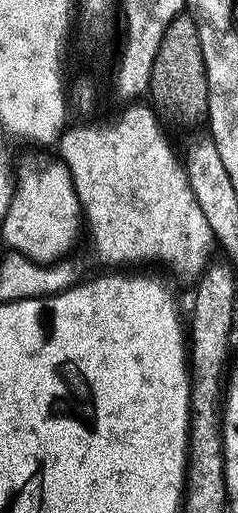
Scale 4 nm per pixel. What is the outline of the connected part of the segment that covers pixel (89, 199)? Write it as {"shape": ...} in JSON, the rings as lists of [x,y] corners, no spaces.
{"shape":[[[134,101],[129,104],[130,107],[115,123],[98,123],[95,127],[74,127],[63,130],[56,146],[60,154],[61,162],[66,164],[70,170],[70,176],[74,182],[74,188],[78,194],[78,200],[82,206],[82,217],[84,220],[85,234],[90,234],[90,247],[94,250],[94,255],[106,265],[126,265],[122,263],[142,263],[145,259],[159,259],[162,263],[167,263],[176,274],[182,279],[197,280],[198,276],[206,269],[207,263],[211,262],[213,251],[216,251],[214,234],[208,225],[208,220],[204,217],[204,212],[200,210],[200,204],[196,202],[196,193],[192,193],[192,185],[186,176],[186,168],[174,156],[174,151],[170,148],[170,143],[166,140],[166,135],[162,132],[162,127],[158,124],[158,119],[154,116],[155,108],[153,106],[145,107],[142,101]]]}

